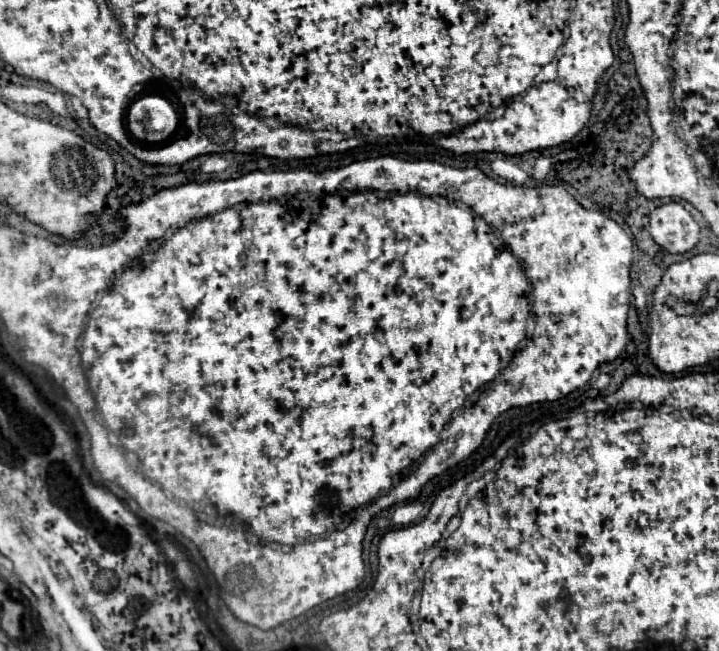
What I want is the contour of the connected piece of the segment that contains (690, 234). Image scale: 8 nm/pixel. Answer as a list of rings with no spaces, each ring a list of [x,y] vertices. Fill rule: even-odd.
[[[669,202],[651,212],[651,236],[667,252],[681,254],[699,242],[699,224],[681,202]]]

